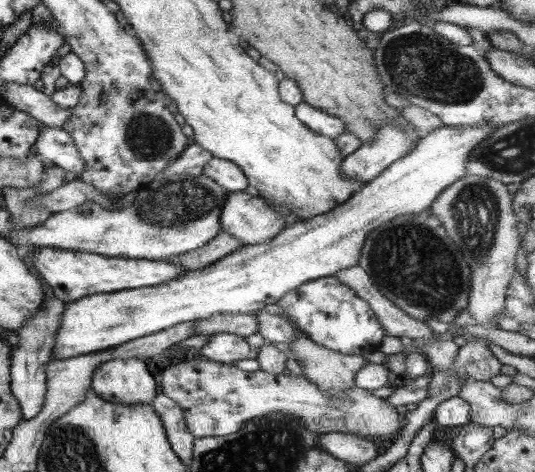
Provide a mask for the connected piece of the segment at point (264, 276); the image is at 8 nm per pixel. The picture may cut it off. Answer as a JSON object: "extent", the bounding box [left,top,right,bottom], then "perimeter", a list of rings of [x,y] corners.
{"extent":[52,125,499,360],"perimeter":[[[444,125],[434,129],[421,135],[409,153],[389,164],[347,201],[327,213],[292,221],[289,228],[284,228],[272,241],[245,244],[220,261],[201,270],[188,271],[165,284],[97,293],[66,303],[52,355],[55,360],[71,359],[113,348],[185,321],[199,321],[221,314],[259,313],[266,305],[279,302],[285,293],[307,281],[331,277],[341,269],[358,266],[369,233],[395,216],[407,216],[431,207],[443,190],[465,175],[471,150],[487,140],[495,128],[499,126]]]}

